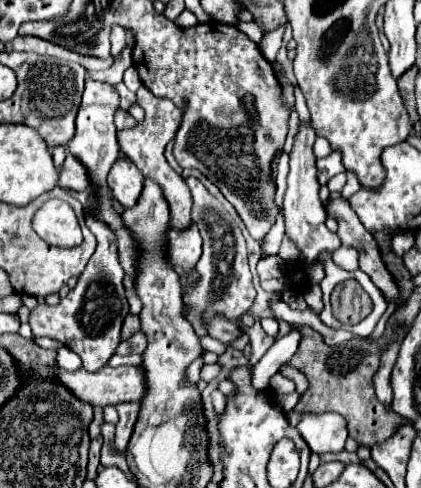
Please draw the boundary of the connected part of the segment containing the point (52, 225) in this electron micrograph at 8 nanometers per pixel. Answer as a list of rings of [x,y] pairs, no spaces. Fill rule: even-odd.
[[[49,199],[33,219],[33,229],[41,239],[59,247],[73,247],[81,241],[81,229],[73,209],[59,199]],[[45,211],[53,211],[45,221]]]

